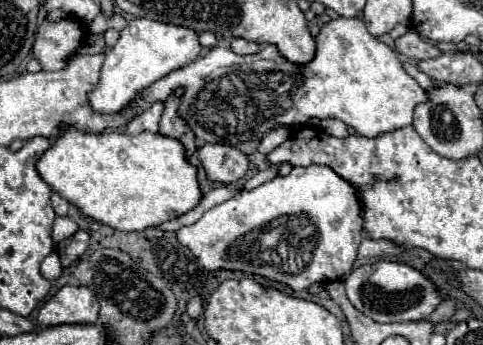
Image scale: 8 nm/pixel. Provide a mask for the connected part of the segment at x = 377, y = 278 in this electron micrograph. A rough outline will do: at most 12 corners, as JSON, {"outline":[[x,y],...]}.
{"outline":[[398,261],[354,269],[350,303],[378,323],[426,319],[430,277]]}

